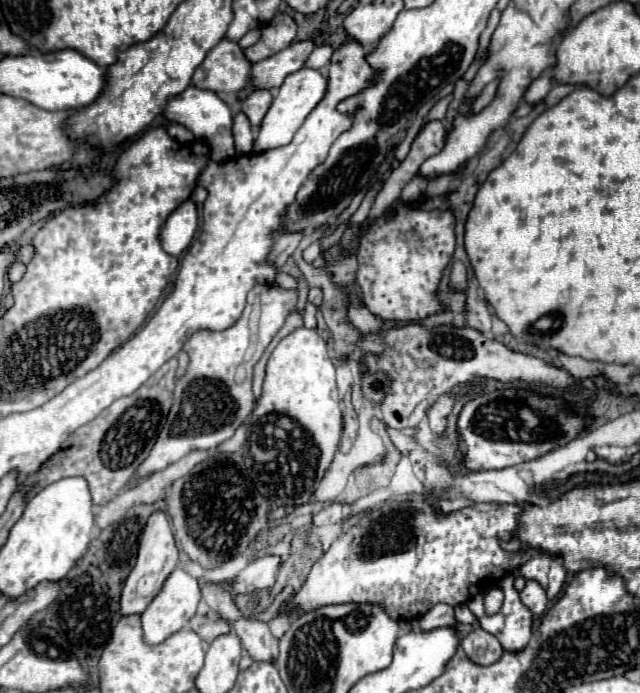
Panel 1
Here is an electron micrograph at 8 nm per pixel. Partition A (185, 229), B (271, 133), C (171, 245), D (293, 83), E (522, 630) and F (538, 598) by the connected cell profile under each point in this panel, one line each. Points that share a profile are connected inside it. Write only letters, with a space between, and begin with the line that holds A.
A C
B D
E
F

